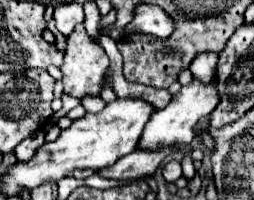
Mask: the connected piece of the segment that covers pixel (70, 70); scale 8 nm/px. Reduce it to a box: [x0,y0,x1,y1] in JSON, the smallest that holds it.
[62,24,108,100]

